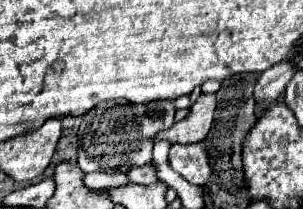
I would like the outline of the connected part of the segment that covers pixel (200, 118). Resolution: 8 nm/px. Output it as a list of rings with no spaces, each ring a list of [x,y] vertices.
[[[203,94],[191,108],[187,118],[181,122],[175,122],[171,128],[159,132],[155,136],[157,140],[167,140],[169,144],[195,144],[205,140],[205,136],[211,130],[213,124],[213,114],[215,114],[215,94]]]

